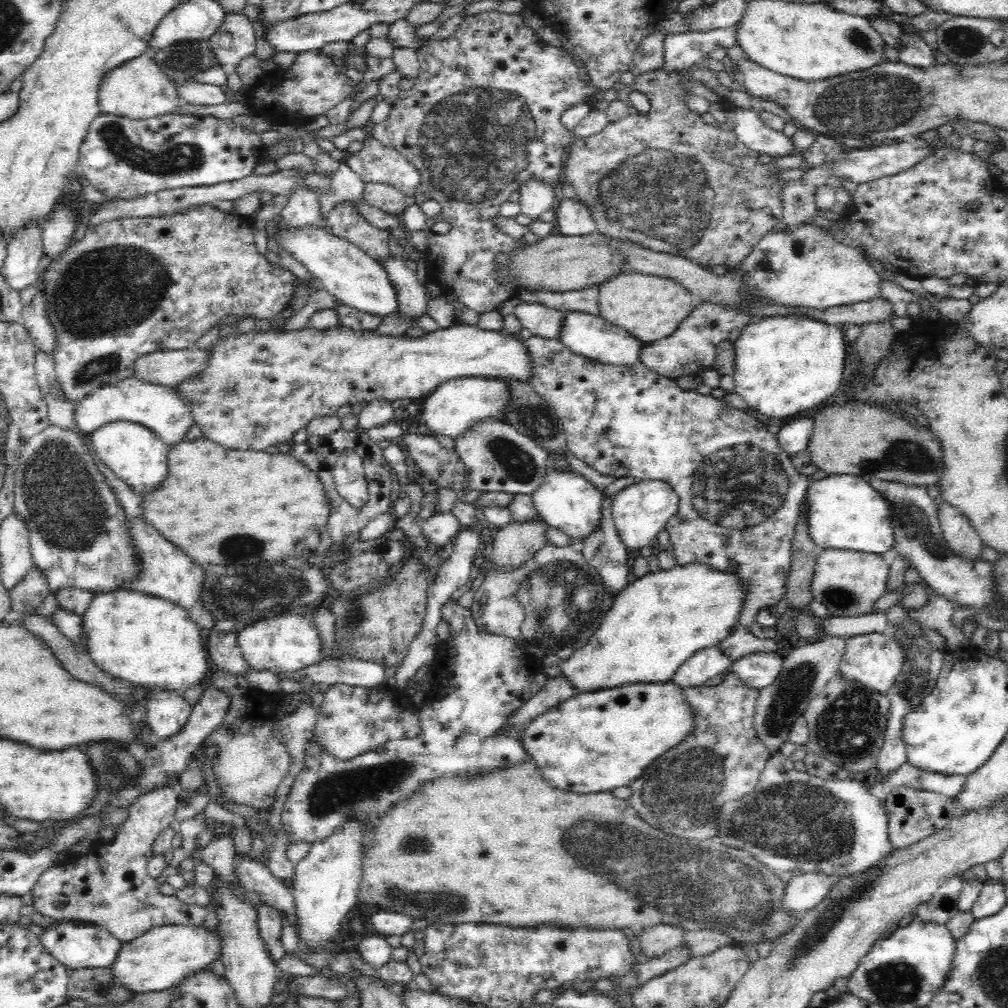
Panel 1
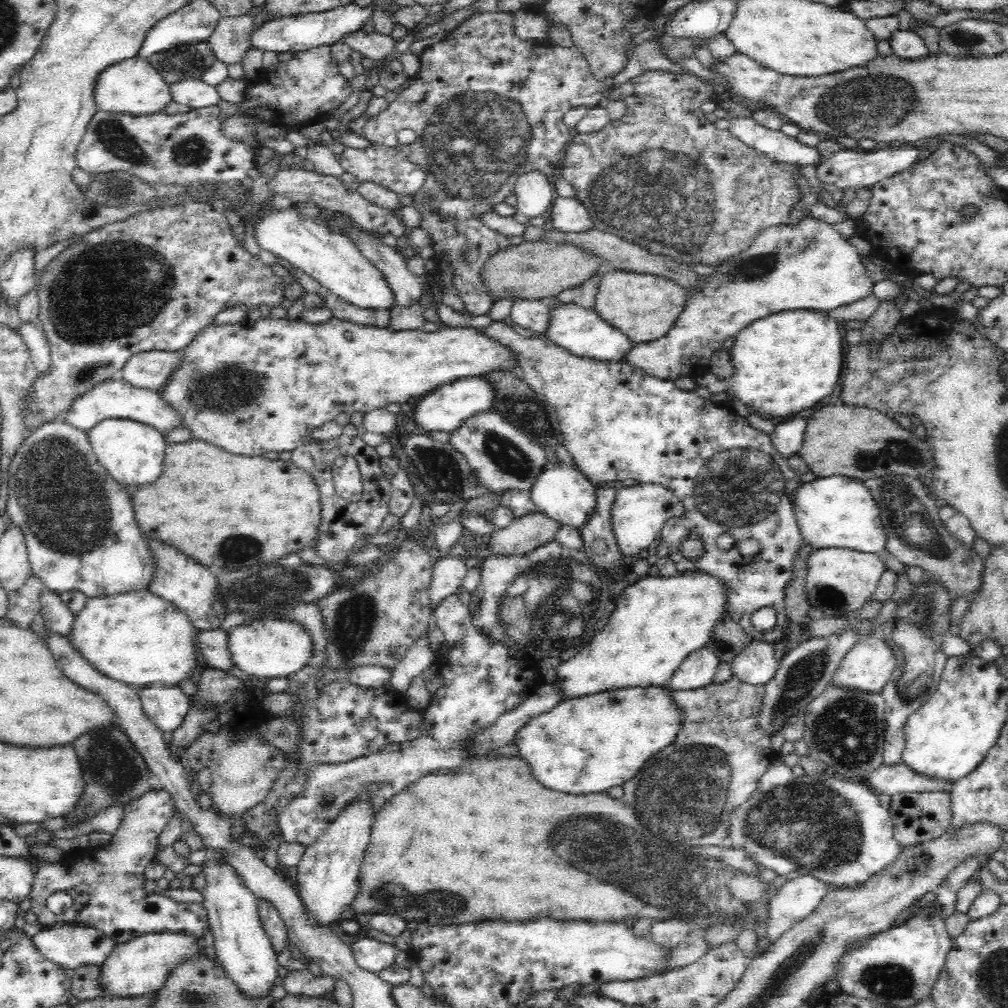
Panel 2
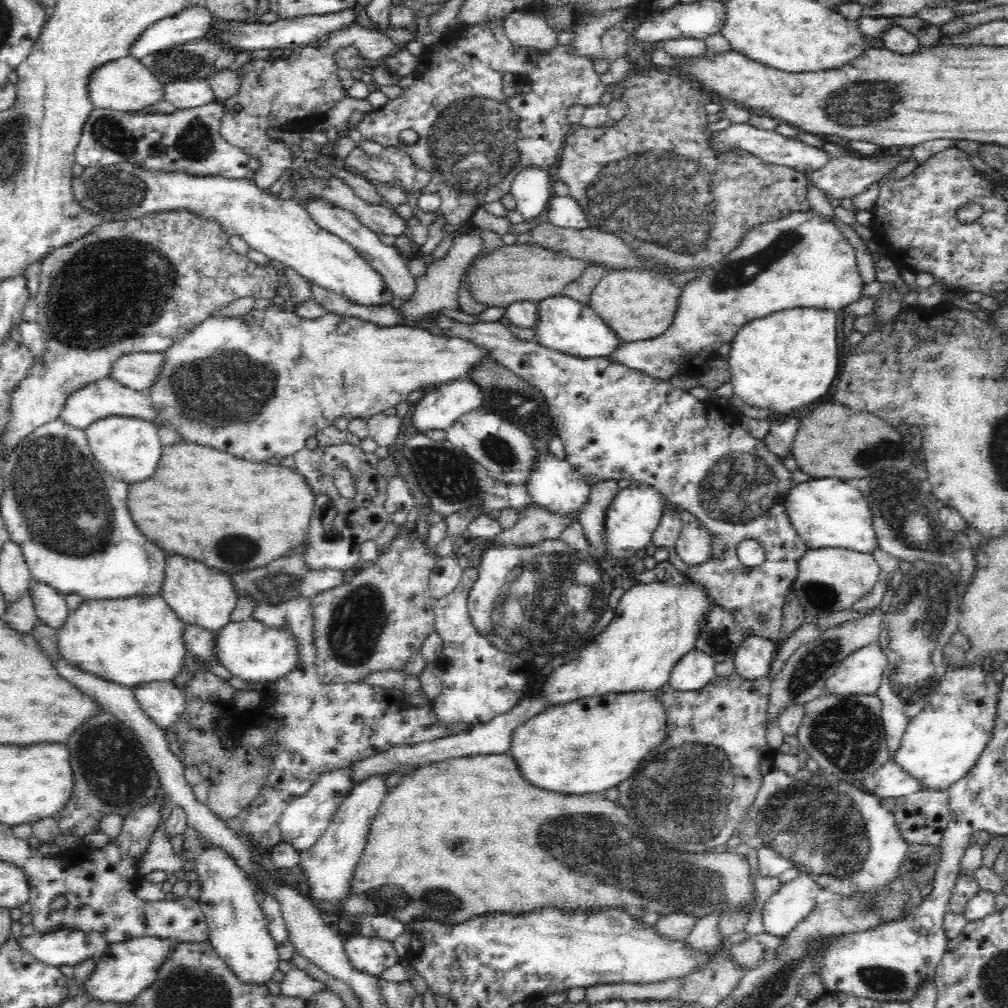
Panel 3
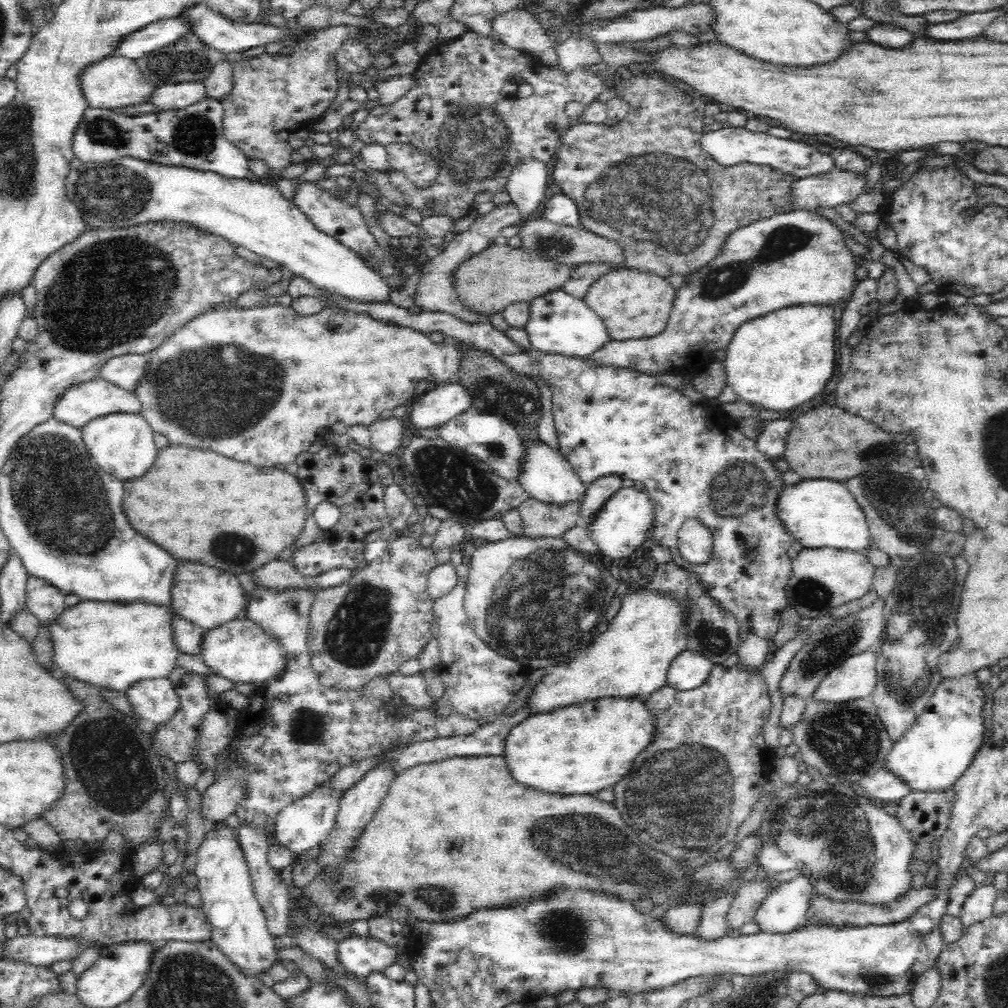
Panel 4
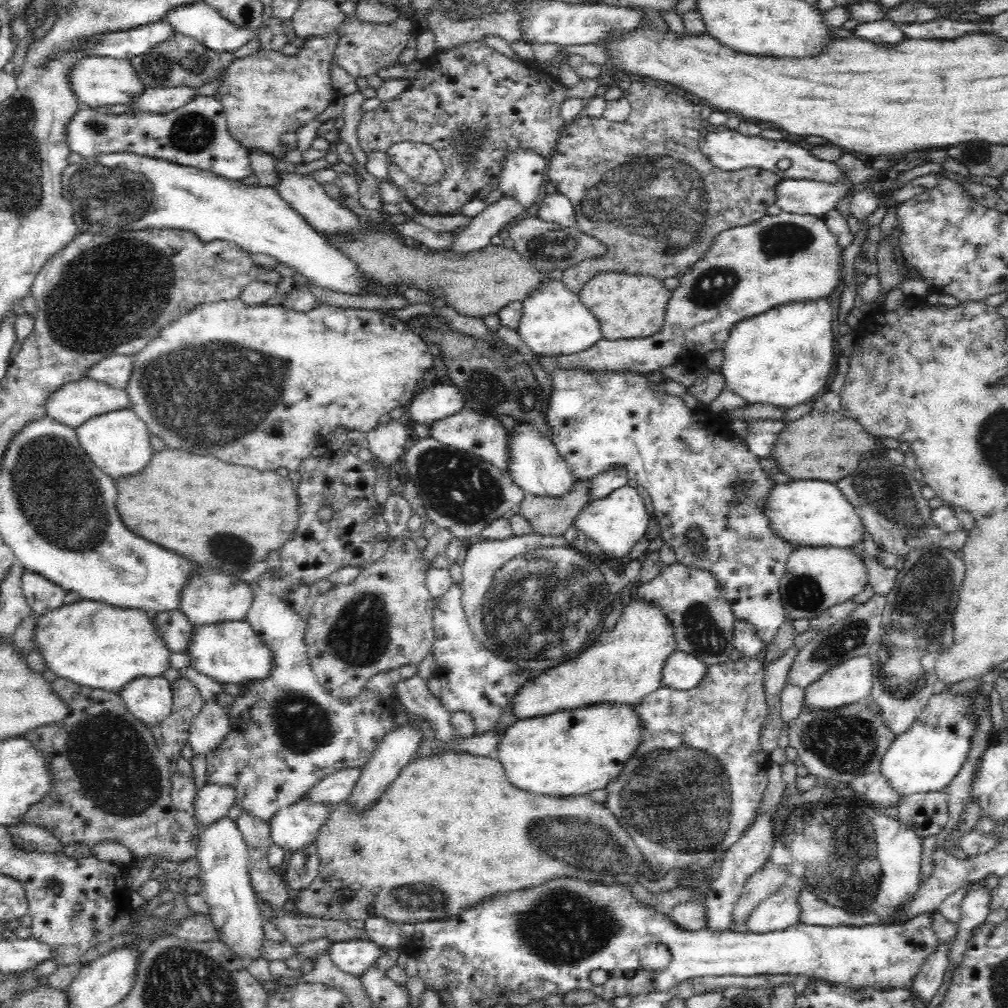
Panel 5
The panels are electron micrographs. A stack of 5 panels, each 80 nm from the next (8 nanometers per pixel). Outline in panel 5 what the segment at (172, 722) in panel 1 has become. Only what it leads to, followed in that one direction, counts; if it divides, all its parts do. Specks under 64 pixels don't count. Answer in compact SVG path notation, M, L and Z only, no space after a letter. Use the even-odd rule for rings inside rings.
M141 677L120 692L126 709L142 723L153 725L170 716L173 708L172 686L166 678Z

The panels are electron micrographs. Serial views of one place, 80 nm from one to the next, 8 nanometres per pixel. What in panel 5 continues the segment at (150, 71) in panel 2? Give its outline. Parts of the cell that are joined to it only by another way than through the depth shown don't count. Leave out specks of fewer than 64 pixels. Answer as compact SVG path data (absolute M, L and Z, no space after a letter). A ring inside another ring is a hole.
M100 55L88 56L80 64L76 64L70 74L70 83L72 83L72 89L74 89L78 100L90 108L116 106L116 104L130 105L130 102L134 102L147 89L128 59Z

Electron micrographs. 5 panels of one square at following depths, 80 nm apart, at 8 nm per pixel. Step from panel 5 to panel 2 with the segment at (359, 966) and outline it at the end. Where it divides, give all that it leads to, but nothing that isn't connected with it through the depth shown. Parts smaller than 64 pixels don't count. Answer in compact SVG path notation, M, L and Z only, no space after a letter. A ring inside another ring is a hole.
M361 934L350 948L358 965L376 974L394 963L397 952L394 946Z

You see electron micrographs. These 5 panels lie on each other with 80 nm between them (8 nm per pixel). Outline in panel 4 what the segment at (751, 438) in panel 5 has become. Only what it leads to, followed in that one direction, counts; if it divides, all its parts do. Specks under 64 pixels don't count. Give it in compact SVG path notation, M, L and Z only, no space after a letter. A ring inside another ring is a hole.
M793 419L763 420L760 422L760 434L756 445L764 455L773 458L783 457L786 450L786 438L792 428Z

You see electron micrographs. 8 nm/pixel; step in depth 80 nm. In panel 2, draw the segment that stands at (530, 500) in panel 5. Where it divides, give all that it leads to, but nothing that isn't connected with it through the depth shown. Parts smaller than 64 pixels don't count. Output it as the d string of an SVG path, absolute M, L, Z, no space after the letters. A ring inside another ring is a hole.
M540 512L520 516L502 530L492 532L488 552L504 558L526 556L552 541L559 528Z

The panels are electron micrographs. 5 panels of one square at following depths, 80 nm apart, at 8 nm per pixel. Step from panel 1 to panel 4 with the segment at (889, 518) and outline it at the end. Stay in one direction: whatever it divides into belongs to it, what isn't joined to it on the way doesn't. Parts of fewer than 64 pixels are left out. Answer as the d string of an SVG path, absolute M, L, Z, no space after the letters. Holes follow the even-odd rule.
M802 479L788 485L776 502L784 527L804 545L804 548L830 547L857 553L868 551L872 544L866 513L845 482L834 479Z

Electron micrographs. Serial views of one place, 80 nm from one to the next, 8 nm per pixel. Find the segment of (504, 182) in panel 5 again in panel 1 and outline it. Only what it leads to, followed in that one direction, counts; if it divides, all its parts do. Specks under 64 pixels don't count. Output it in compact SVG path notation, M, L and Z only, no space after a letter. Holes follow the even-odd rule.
M537 180L524 182L524 186L519 189L519 192L521 214L528 216L532 221L552 209L556 201L553 188Z

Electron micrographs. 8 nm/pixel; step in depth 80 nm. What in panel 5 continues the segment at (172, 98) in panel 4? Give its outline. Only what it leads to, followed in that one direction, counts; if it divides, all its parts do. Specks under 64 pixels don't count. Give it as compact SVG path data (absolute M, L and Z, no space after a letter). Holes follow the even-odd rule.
M147 87L134 102L130 102L133 110L151 113L166 114L168 111L178 110L186 106L194 96L198 88L183 87Z

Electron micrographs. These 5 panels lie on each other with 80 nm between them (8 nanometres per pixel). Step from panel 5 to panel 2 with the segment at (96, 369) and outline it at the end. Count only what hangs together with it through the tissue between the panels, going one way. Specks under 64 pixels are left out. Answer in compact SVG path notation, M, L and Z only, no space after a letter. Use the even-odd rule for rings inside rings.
M150 351L132 355L124 365L120 378L134 387L162 389L168 378L178 372L184 364L182 353L170 351Z

